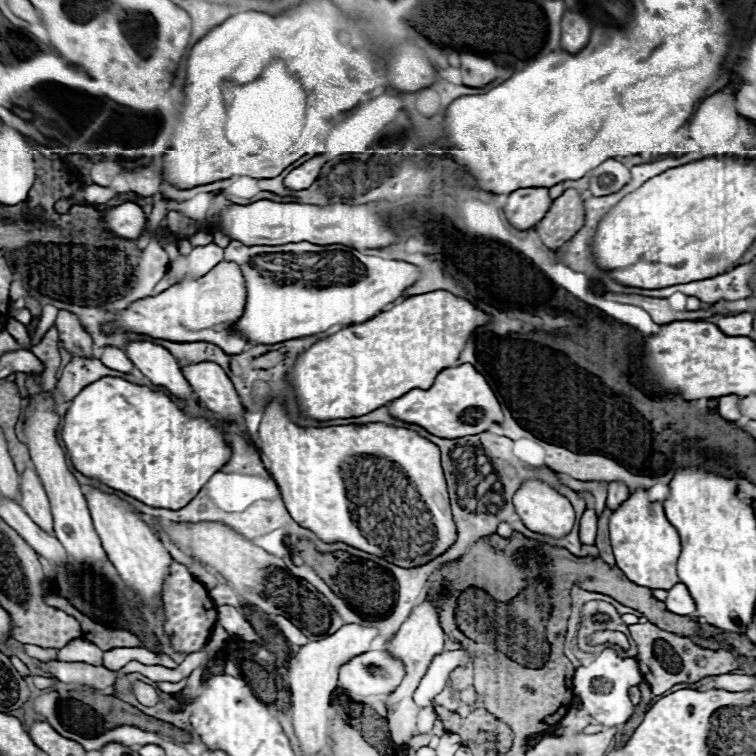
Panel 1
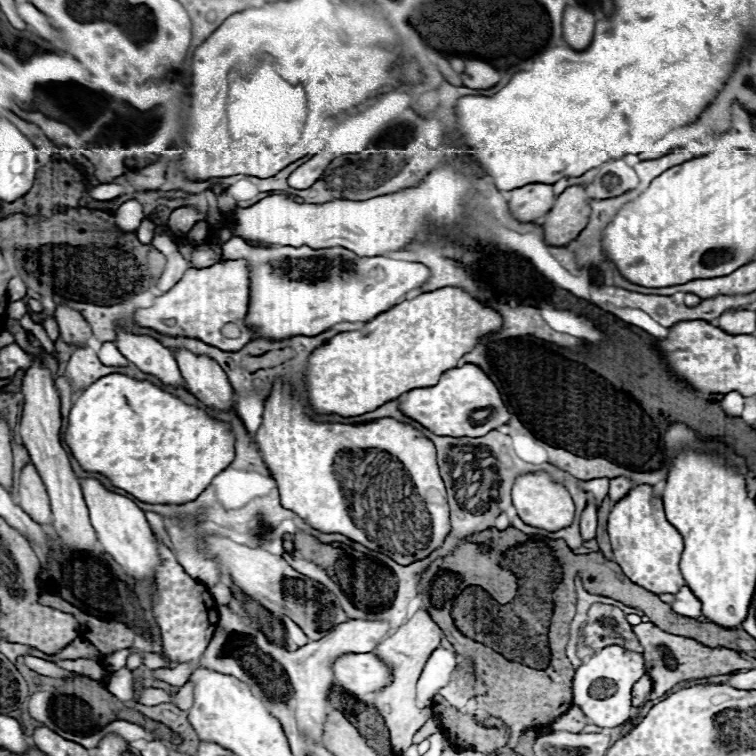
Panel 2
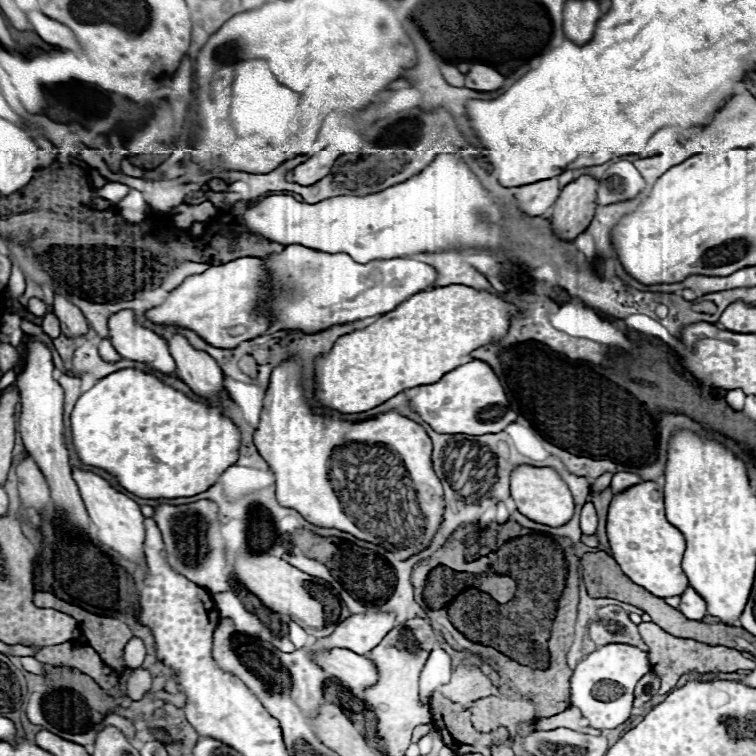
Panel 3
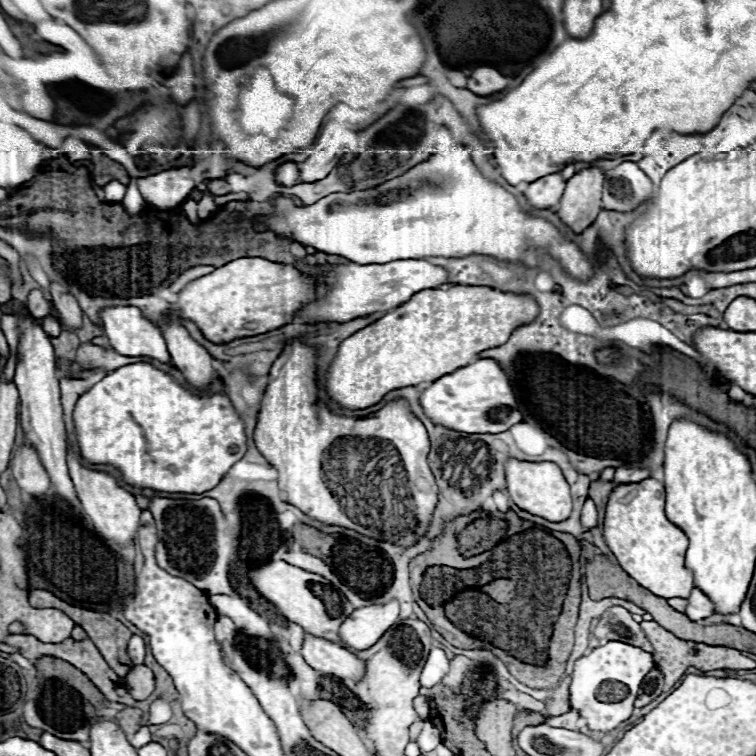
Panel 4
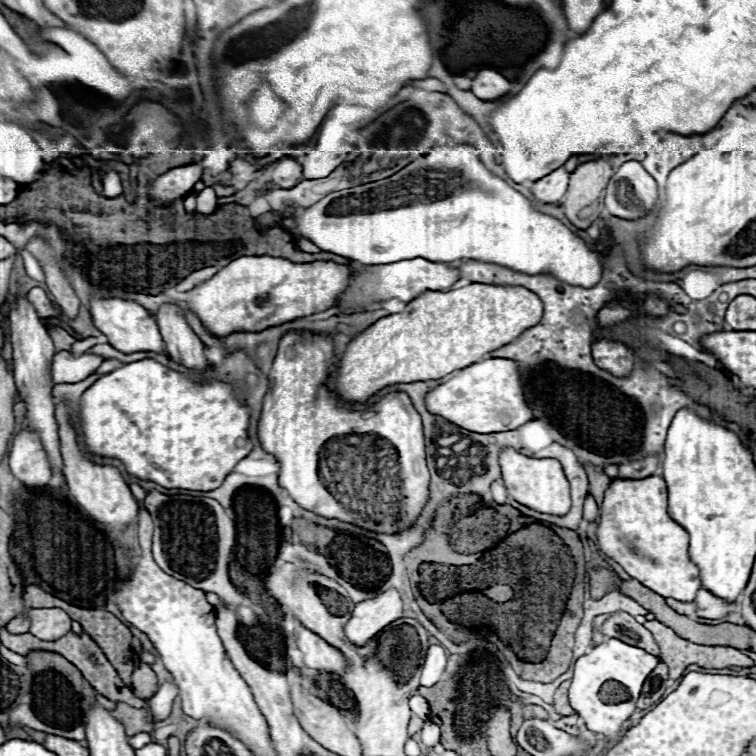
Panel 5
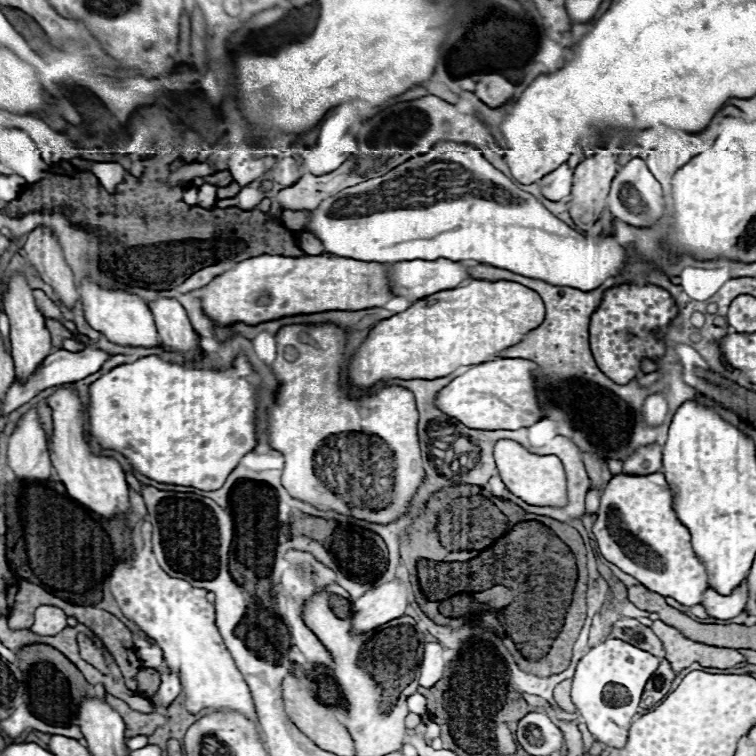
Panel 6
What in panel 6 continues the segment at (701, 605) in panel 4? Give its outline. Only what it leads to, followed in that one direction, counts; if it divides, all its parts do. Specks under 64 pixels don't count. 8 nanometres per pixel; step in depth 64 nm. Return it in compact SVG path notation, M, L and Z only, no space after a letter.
M742 582L730 596L722 596L718 594L716 590L708 588L704 594L702 594L702 606L704 610L708 612L710 618L718 618L718 620L728 620L728 618L734 618L738 616L740 612L744 612L744 606L746 606L746 582Z

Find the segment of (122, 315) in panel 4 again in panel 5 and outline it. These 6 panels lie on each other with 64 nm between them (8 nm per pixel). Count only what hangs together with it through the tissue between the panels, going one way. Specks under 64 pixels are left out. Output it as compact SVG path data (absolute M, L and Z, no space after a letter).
M110 298L110 300L92 300L90 308L94 326L108 336L110 346L124 354L134 354L134 352L156 352L156 354L166 354L164 350L164 340L160 336L160 330L156 326L154 316L150 316L140 304L120 300L120 298Z

